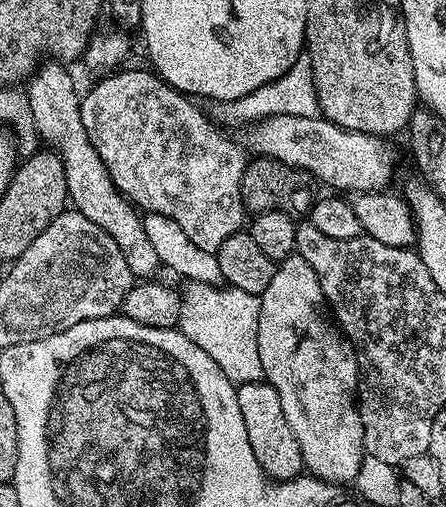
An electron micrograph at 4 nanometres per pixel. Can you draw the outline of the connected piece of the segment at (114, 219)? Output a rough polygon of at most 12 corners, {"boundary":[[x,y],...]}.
{"boundary":[[62,62],[30,77],[34,129],[64,162],[73,211],[135,278],[160,265],[143,213],[114,185]]}

